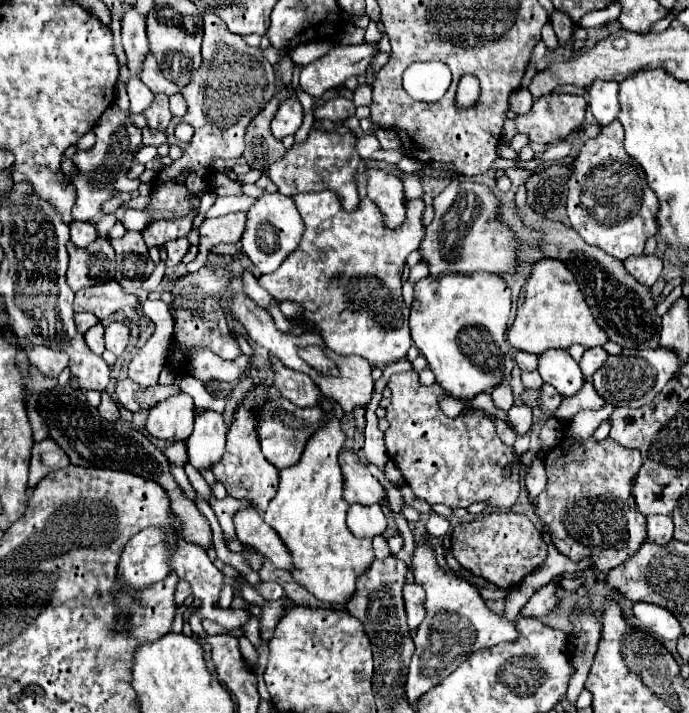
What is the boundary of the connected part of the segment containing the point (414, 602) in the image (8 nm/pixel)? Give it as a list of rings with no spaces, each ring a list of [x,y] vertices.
[[[405,584],[403,586],[405,592],[403,592],[403,598],[405,598],[405,612],[407,612],[407,626],[411,630],[415,630],[423,616],[425,616],[425,608],[423,608],[423,602],[425,602],[425,590],[421,588],[421,584]]]

